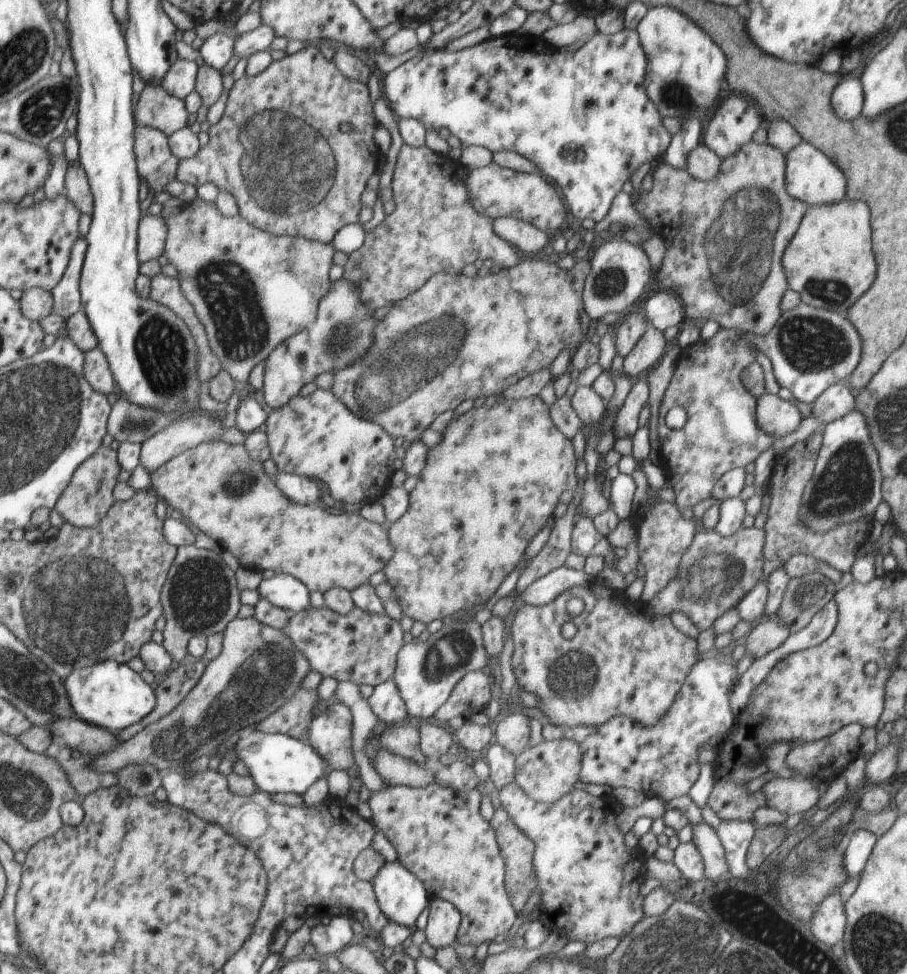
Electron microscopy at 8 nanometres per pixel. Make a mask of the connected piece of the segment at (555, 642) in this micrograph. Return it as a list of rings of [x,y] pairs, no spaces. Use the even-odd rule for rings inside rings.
[[[574,586],[546,606],[526,604],[518,607],[510,628],[514,643],[511,663],[516,680],[522,690],[540,698],[539,708],[550,718],[551,724],[563,729],[600,726],[614,716],[630,716],[642,726],[656,724],[672,706],[688,672],[701,658],[698,642],[682,634],[670,618],[654,618],[646,611],[638,612],[638,616],[630,616],[630,604],[626,604],[622,597],[606,598],[603,588],[603,598],[600,600],[590,587]],[[572,598],[580,598],[585,604],[578,617],[566,610],[566,604]],[[566,622],[573,622],[578,628],[577,634],[571,639],[562,635],[561,628]]]

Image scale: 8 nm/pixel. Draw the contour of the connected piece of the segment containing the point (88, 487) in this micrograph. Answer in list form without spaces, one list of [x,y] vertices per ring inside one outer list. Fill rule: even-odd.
[[[102,444],[102,448],[92,458],[86,459],[77,468],[77,475],[74,476],[73,482],[69,483],[64,494],[55,504],[55,508],[64,522],[84,528],[92,528],[101,523],[116,502],[114,484],[116,484],[116,476],[120,472],[118,461],[118,448],[111,448],[110,444]]]

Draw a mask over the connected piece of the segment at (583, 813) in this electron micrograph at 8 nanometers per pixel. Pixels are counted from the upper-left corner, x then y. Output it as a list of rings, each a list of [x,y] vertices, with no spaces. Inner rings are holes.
[[[516,783],[507,784],[502,790],[498,790],[497,794],[501,807],[506,809],[512,822],[534,841],[533,870],[538,880],[537,888],[542,892],[540,920],[551,932],[557,932],[558,936],[567,936],[569,941],[582,940],[591,945],[610,936],[625,936],[636,923],[642,921],[640,868],[644,866],[646,858],[644,854],[640,856],[640,852],[626,848],[625,834],[622,834],[616,824],[620,808],[615,801],[608,802],[605,796],[597,798],[574,787],[570,794],[566,794],[558,802],[546,804],[520,790]]]

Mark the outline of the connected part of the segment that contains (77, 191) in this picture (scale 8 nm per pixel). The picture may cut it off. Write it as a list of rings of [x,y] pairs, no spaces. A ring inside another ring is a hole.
[[[79,161],[71,162],[65,173],[64,193],[80,210],[79,236],[88,234],[93,212],[93,194],[84,168]]]

